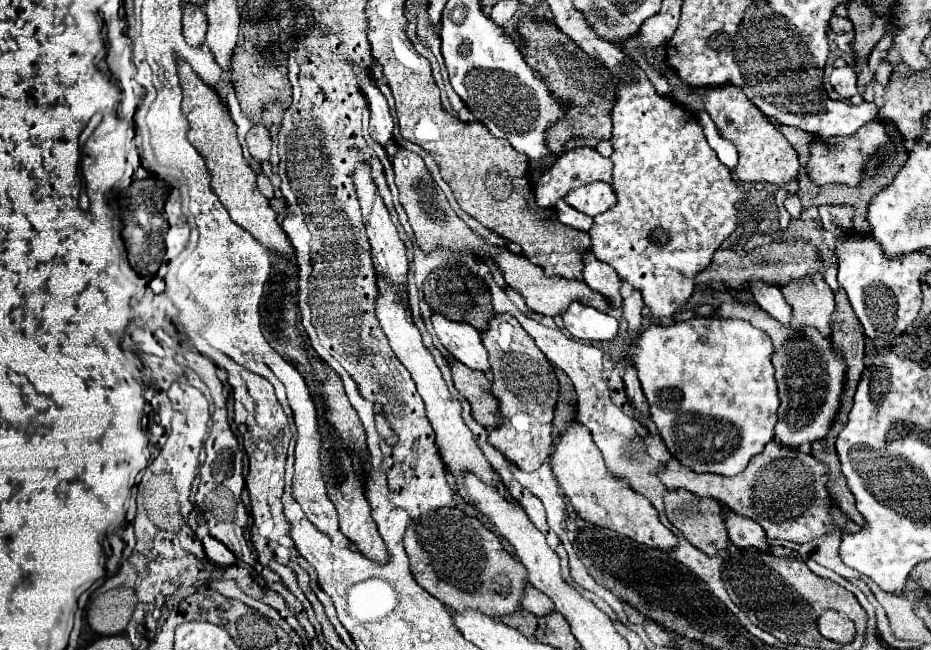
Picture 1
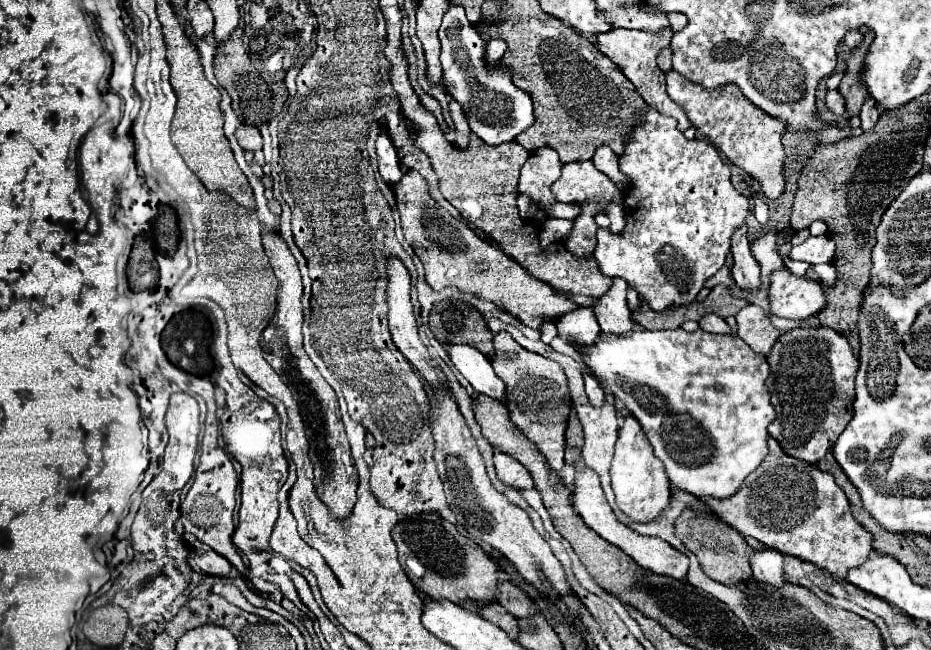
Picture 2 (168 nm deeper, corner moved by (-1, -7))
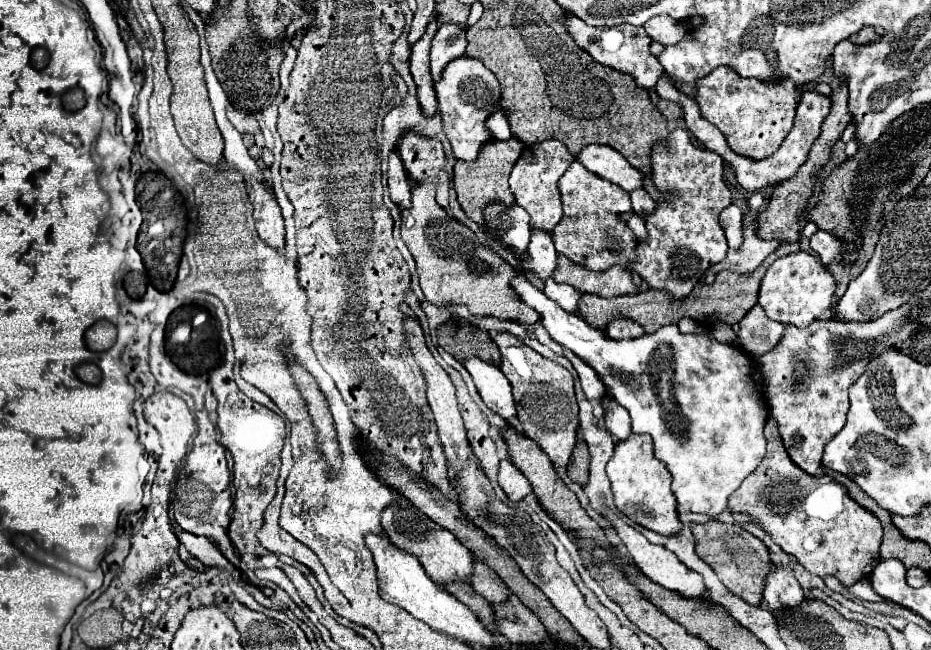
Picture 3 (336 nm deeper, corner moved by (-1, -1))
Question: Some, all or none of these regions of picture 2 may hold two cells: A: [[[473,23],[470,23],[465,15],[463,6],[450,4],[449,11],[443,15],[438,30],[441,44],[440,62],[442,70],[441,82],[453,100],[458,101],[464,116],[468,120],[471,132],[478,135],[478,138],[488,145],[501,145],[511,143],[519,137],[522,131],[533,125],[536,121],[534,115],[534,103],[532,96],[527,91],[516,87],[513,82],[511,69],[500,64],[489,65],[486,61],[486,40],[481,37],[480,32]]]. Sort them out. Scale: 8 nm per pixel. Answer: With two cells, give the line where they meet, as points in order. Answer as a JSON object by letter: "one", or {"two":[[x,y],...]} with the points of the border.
{"A":"one"}

